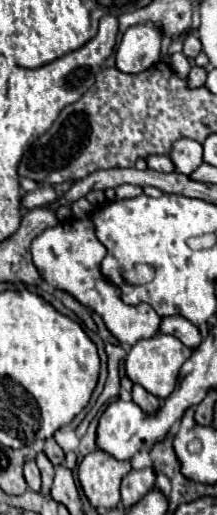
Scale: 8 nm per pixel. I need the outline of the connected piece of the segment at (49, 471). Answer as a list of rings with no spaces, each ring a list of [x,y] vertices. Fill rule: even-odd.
[[[37,453],[37,467],[41,471],[41,479],[43,479],[43,491],[41,493],[49,493],[51,489],[51,483],[53,483],[53,477],[55,477],[55,467],[53,463],[47,459],[45,453]]]

